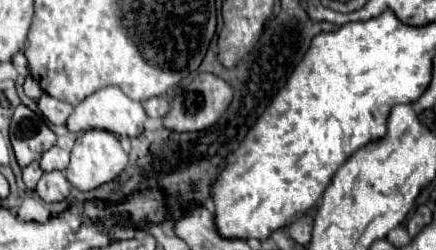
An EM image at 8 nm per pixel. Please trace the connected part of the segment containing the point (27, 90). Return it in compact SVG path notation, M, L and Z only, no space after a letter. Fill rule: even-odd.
M26 78L26 82L24 82L24 94L28 96L28 98L32 98L32 100L38 100L42 94L44 94L44 90L38 86L38 82L34 80L34 78Z

